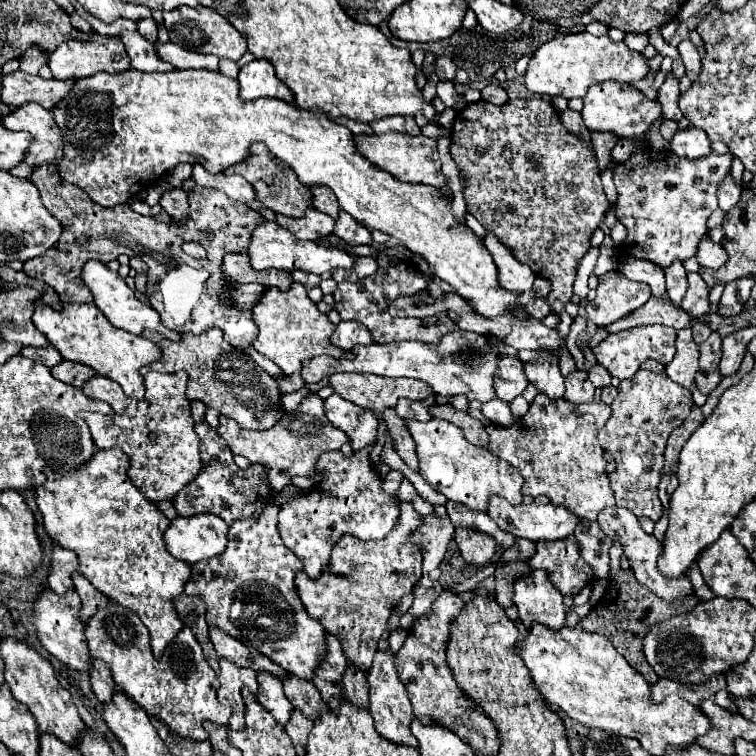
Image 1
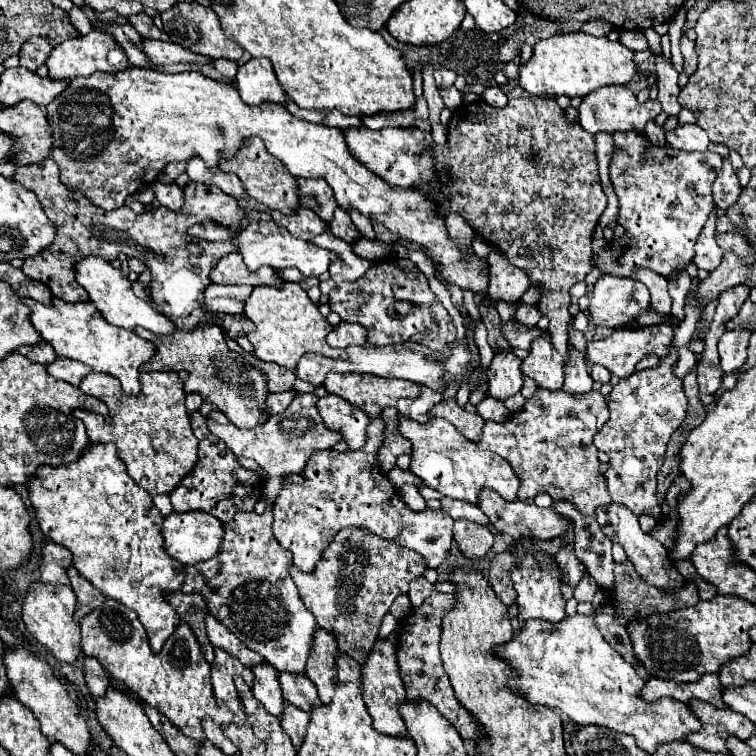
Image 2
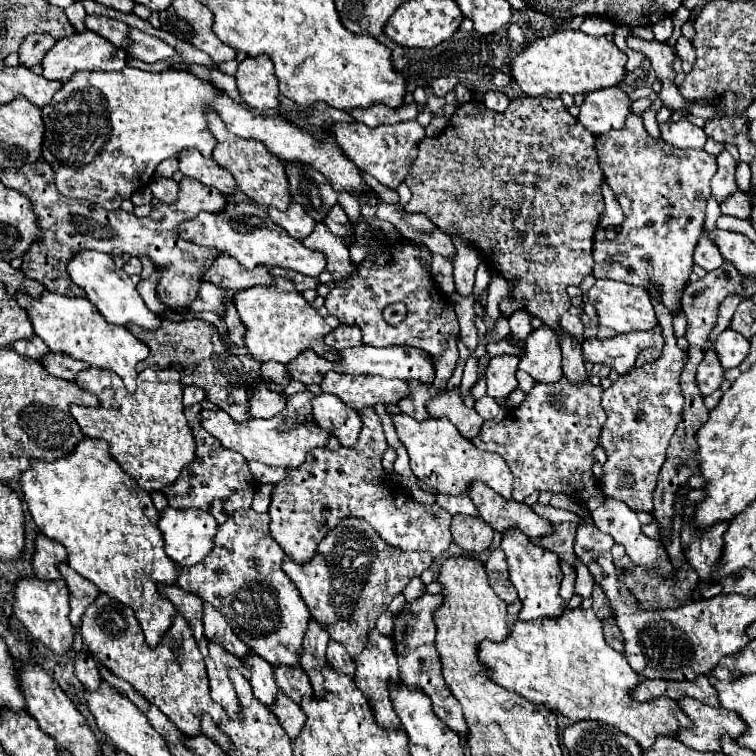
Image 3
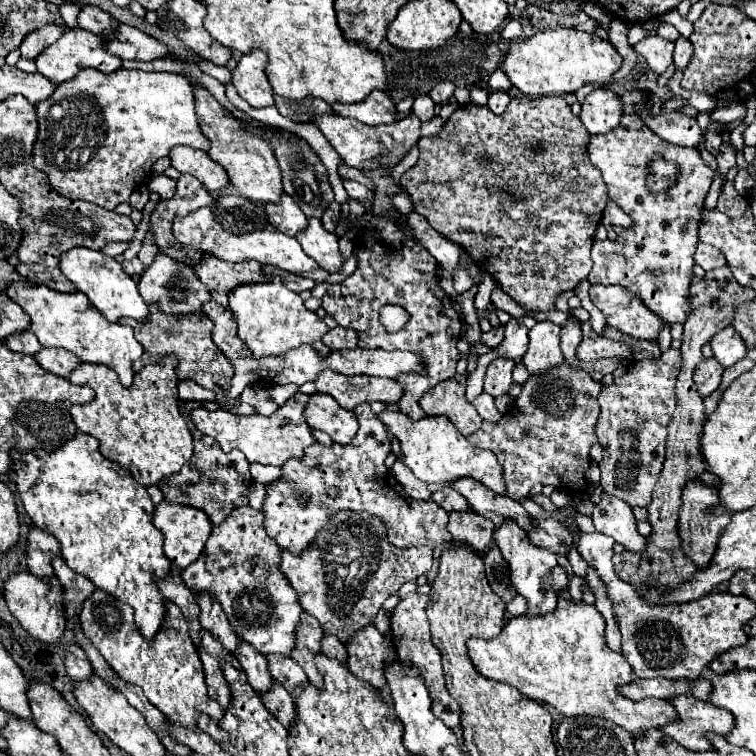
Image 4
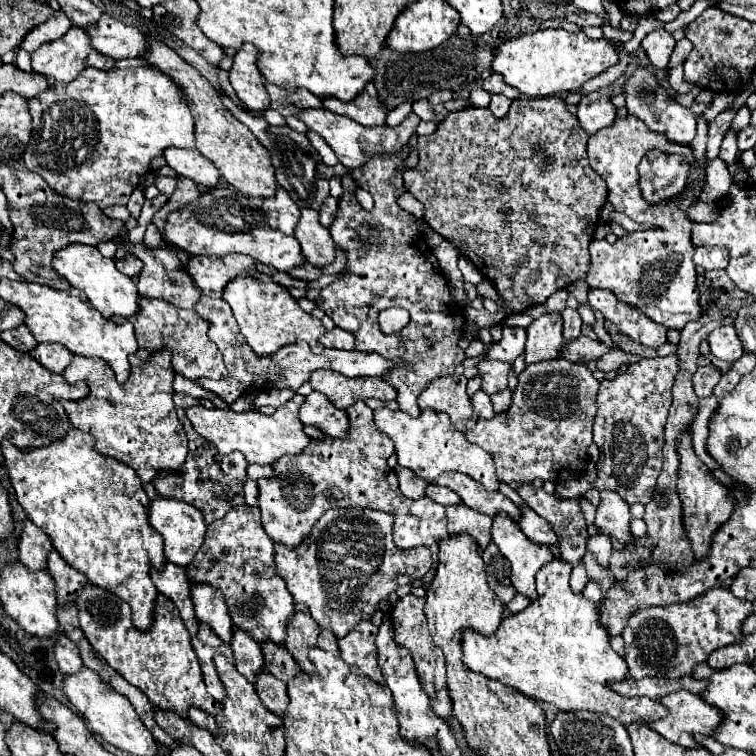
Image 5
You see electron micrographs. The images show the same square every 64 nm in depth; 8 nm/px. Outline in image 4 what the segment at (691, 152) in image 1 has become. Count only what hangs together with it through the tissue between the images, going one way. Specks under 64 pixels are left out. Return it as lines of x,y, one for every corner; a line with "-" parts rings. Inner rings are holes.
638,110
650,130
654,130
662,140
676,144
676,146
692,146
698,148
698,144
704,142
704,130
696,124
694,118
682,116
678,112
672,114
658,114
658,116
646,116
646,110

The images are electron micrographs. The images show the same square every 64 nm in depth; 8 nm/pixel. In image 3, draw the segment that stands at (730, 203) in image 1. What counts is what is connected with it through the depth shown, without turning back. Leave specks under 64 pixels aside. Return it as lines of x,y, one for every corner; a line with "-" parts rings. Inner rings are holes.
724,150
718,154
718,172
712,178
712,196
718,204
726,202
732,194
738,192
738,184
734,180
736,162
734,158

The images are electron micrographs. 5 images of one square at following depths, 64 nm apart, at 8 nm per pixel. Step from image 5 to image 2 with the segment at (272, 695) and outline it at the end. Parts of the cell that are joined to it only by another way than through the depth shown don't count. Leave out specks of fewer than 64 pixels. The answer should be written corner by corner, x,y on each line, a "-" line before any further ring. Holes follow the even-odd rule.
286,704
288,708
286,708
286,712
284,712
284,722
280,722
282,724
282,728
286,730
286,734
292,738
292,744
296,746
296,748
300,748
302,746
302,738
304,738
304,734
306,734
306,726
310,724
308,720
310,720
310,716
306,714
306,712
300,712
296,706
292,706
292,704

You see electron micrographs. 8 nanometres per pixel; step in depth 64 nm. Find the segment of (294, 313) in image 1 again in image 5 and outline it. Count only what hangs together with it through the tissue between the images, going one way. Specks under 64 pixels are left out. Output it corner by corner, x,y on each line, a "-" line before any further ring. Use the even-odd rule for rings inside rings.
256,272
252,276
239,276
232,280
224,288
224,300
230,304
234,312
234,318
240,326
240,334
246,338
246,342
258,356
274,354
276,350
298,340
318,340
326,332
324,324
318,318
314,318
298,306
298,300
290,296
288,288
280,286
263,273

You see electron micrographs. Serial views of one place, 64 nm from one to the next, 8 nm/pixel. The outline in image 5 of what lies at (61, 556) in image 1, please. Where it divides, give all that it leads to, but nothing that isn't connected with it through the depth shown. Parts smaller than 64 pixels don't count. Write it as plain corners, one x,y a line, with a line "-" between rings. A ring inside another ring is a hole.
26,520
22,528
22,538
18,544
20,562
34,572
42,568
46,570
46,558
52,550
54,550
54,544
50,542
50,536

